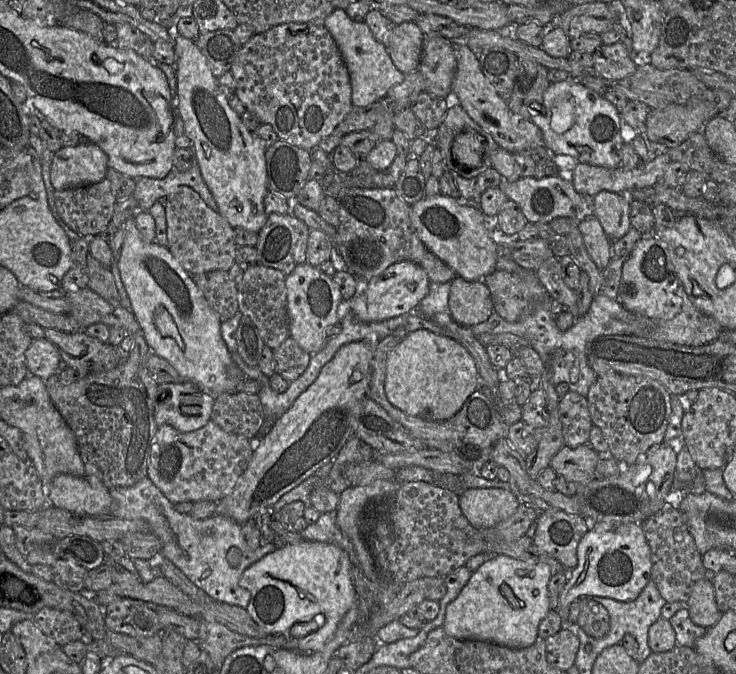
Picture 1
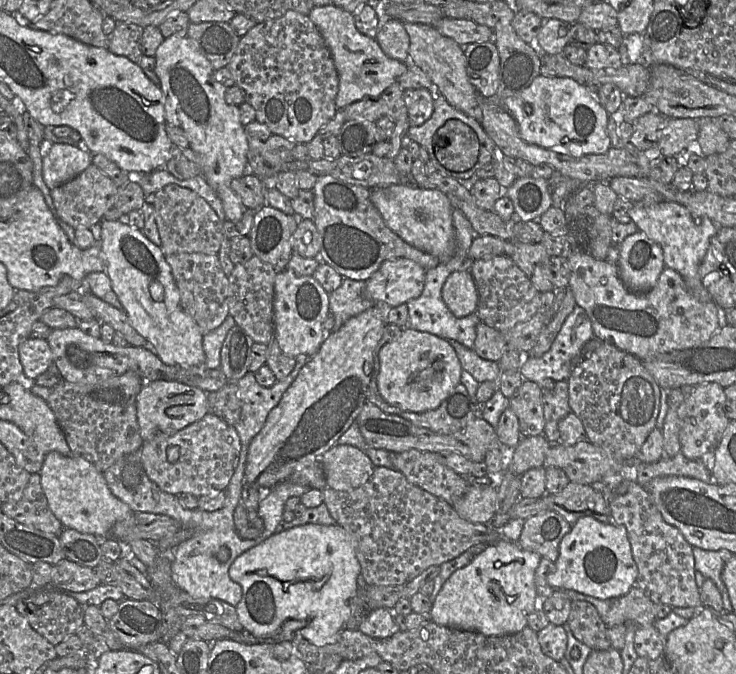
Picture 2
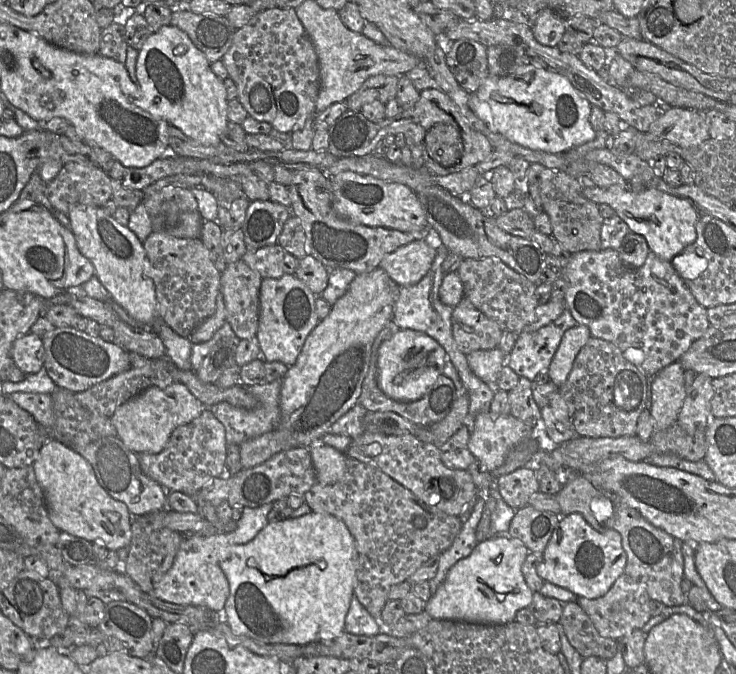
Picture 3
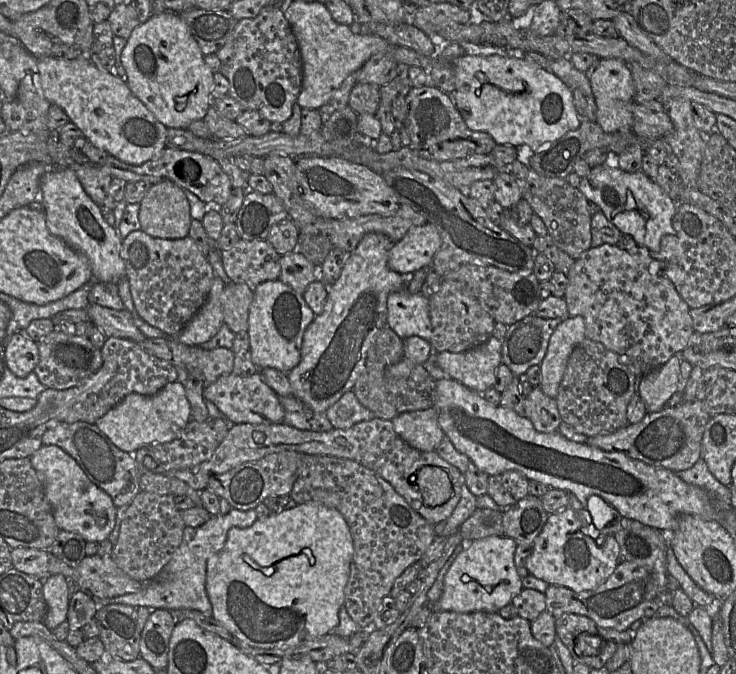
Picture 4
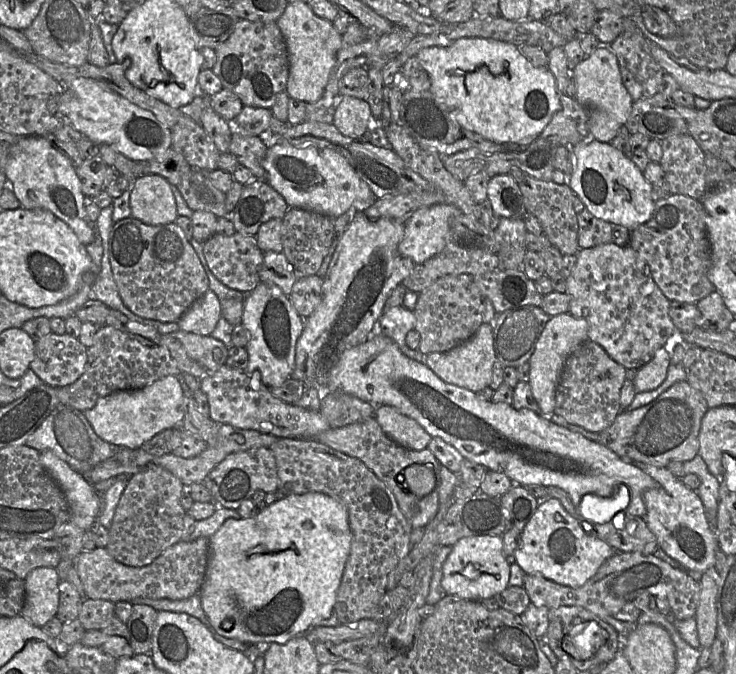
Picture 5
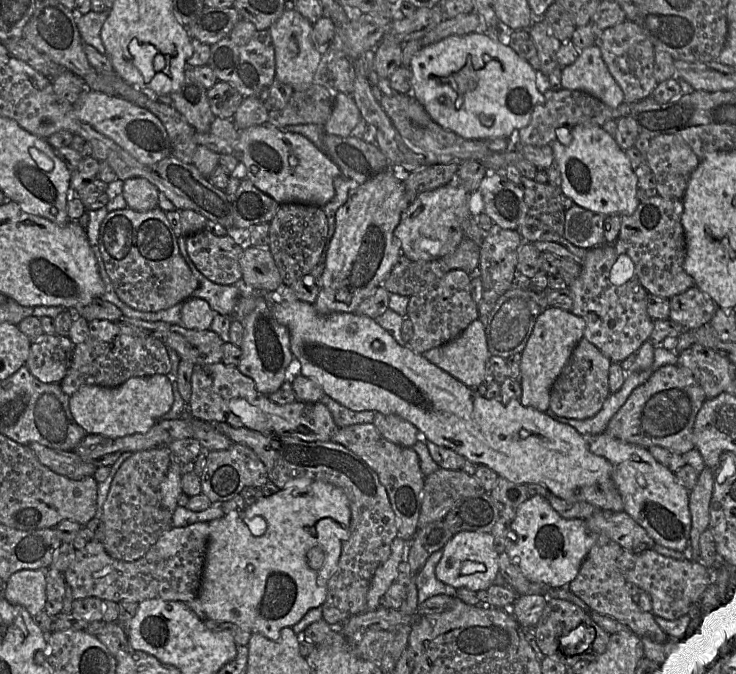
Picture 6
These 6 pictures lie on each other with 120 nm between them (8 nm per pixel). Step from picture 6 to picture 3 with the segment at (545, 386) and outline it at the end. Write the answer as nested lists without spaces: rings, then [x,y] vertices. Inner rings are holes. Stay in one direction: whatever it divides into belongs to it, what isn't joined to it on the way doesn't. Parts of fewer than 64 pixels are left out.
[[[582,324],[564,333],[547,372],[550,381],[559,388],[565,384],[578,353],[590,338],[589,329]]]

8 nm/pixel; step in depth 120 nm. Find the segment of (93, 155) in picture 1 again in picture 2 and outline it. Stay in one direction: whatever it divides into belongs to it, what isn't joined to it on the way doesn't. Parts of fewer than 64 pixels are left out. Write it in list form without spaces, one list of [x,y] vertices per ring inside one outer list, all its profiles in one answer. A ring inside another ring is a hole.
[[[48,144],[42,158],[42,177],[52,190],[73,179],[91,164],[92,154],[84,146]]]

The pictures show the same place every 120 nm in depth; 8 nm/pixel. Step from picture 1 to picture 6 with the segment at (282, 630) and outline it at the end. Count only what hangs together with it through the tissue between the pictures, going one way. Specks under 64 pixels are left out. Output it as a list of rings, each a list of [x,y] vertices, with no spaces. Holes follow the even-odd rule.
[[[319,480],[288,485],[243,510],[209,522],[210,533],[198,594],[207,617],[234,623],[270,641],[279,640],[283,628],[292,628],[309,610],[319,608],[325,602],[328,582],[337,569],[342,546],[350,535],[350,524],[351,510],[344,491]],[[314,547],[324,553],[324,563],[319,570],[312,570],[307,564],[306,554]]]

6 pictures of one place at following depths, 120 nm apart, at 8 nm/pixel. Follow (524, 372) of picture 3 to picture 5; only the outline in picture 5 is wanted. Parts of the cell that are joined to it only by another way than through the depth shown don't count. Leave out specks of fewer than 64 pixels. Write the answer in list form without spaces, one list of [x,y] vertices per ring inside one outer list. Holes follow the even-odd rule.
[[[521,306],[497,314],[490,323],[496,361],[510,367],[529,362],[550,319],[550,315],[535,306]]]

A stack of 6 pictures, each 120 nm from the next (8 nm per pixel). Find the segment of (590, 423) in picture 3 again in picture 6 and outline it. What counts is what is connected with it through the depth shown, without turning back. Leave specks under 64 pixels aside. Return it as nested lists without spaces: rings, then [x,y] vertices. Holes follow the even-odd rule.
[[[582,338],[552,386],[549,409],[564,418],[586,420],[594,417],[611,394],[609,388],[611,363],[593,344]]]

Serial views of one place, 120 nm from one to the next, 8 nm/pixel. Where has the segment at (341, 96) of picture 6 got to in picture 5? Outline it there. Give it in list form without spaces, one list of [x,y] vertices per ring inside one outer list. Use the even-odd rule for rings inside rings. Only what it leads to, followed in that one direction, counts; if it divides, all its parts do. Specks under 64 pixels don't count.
[[[342,96],[332,123],[342,135],[358,139],[363,138],[373,121],[374,117],[367,101],[352,96]]]

